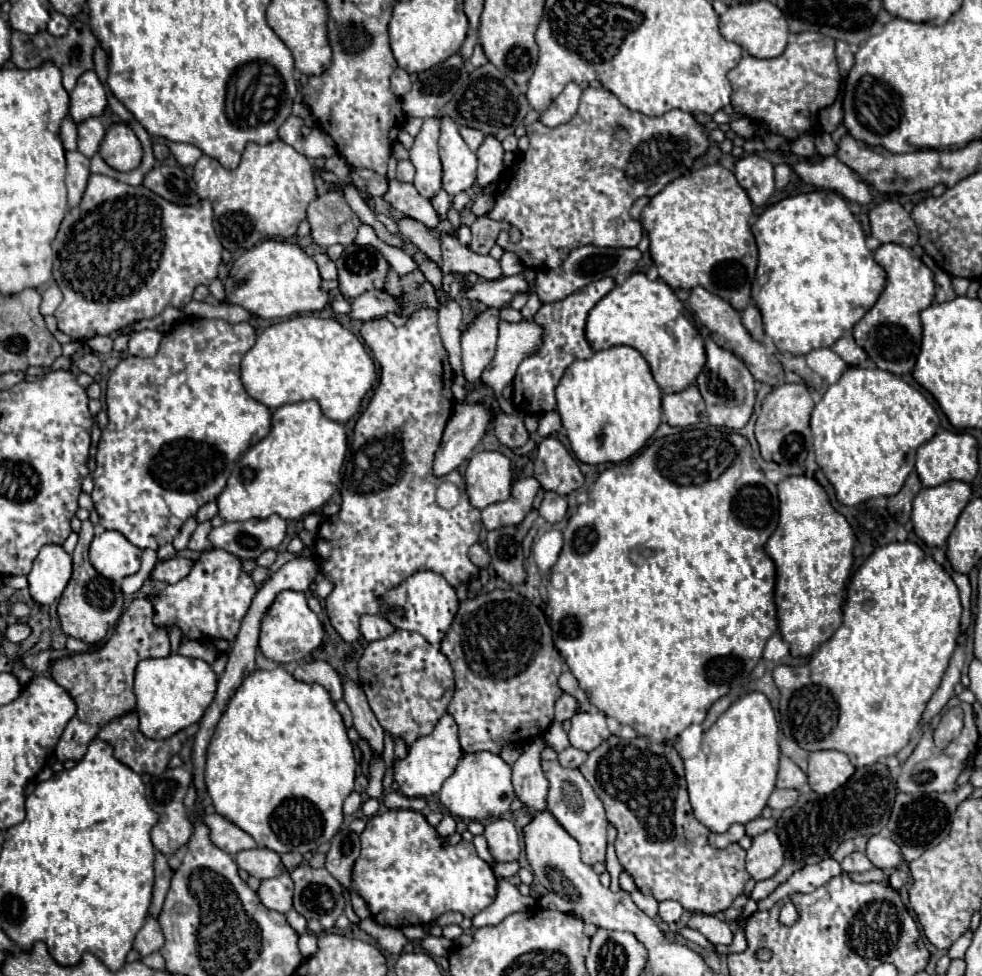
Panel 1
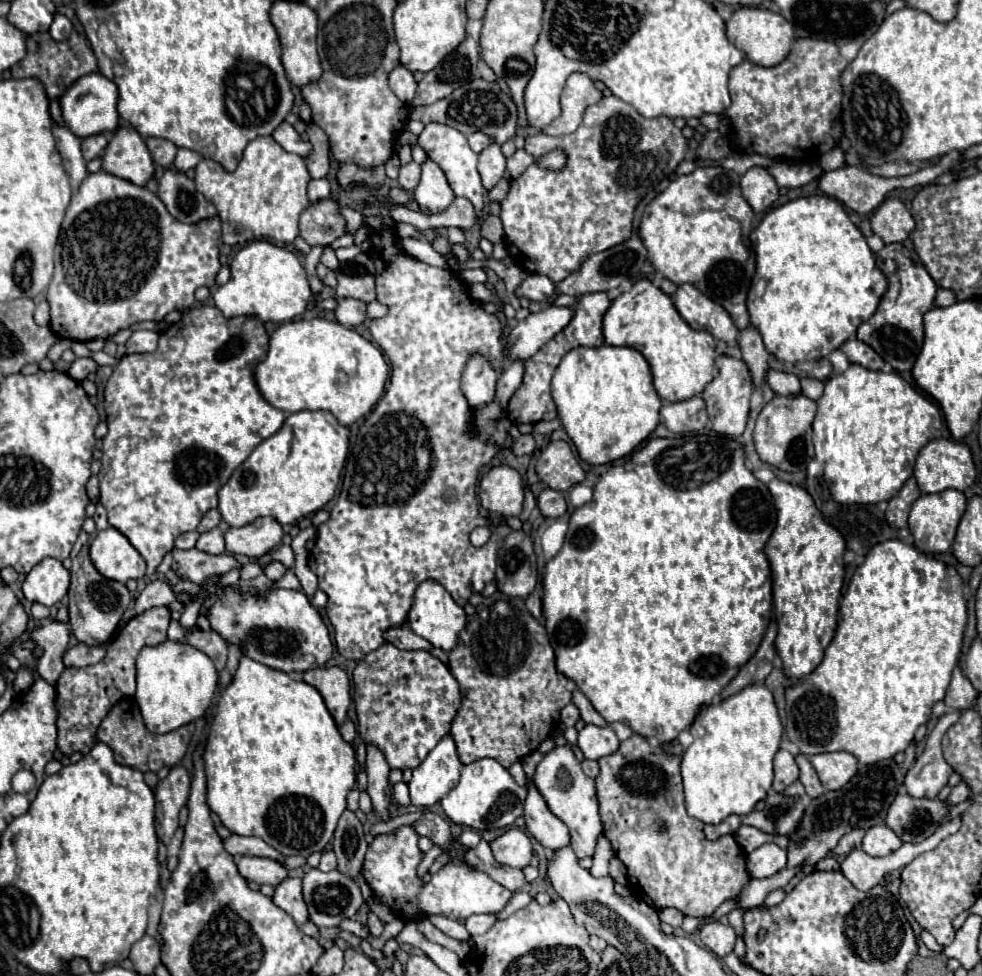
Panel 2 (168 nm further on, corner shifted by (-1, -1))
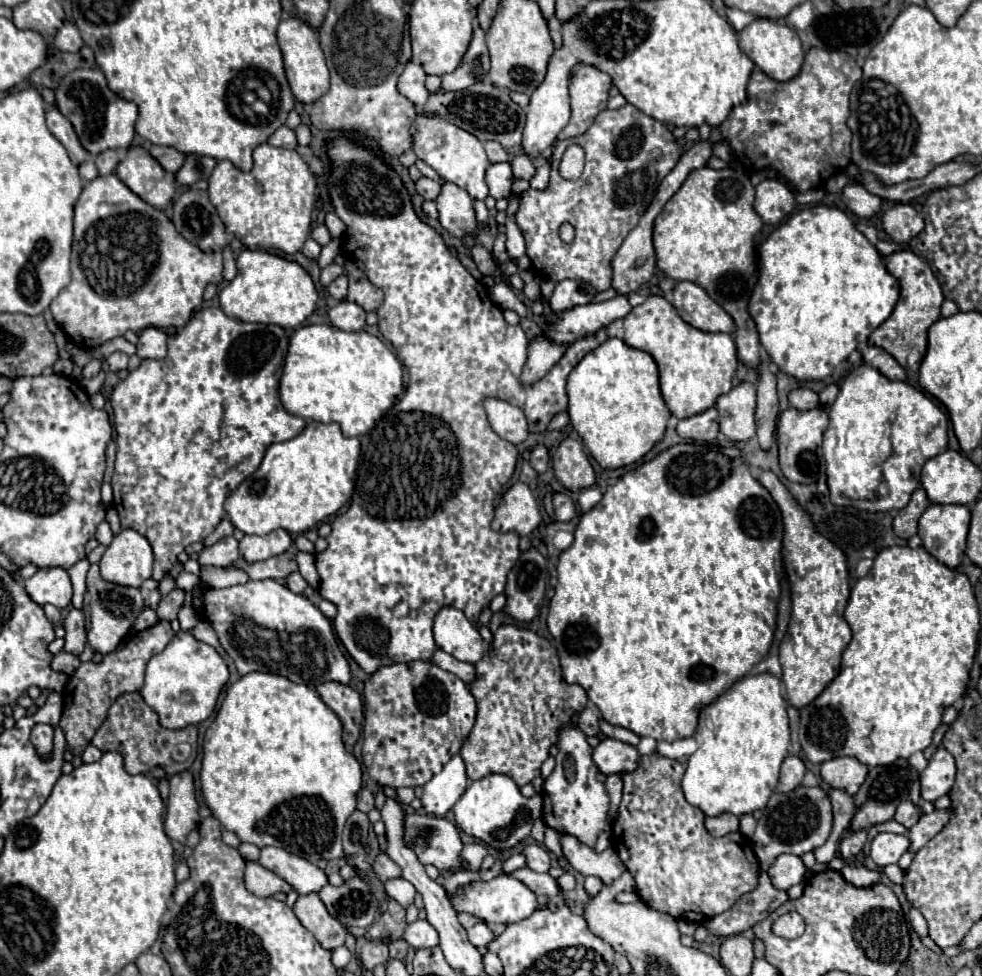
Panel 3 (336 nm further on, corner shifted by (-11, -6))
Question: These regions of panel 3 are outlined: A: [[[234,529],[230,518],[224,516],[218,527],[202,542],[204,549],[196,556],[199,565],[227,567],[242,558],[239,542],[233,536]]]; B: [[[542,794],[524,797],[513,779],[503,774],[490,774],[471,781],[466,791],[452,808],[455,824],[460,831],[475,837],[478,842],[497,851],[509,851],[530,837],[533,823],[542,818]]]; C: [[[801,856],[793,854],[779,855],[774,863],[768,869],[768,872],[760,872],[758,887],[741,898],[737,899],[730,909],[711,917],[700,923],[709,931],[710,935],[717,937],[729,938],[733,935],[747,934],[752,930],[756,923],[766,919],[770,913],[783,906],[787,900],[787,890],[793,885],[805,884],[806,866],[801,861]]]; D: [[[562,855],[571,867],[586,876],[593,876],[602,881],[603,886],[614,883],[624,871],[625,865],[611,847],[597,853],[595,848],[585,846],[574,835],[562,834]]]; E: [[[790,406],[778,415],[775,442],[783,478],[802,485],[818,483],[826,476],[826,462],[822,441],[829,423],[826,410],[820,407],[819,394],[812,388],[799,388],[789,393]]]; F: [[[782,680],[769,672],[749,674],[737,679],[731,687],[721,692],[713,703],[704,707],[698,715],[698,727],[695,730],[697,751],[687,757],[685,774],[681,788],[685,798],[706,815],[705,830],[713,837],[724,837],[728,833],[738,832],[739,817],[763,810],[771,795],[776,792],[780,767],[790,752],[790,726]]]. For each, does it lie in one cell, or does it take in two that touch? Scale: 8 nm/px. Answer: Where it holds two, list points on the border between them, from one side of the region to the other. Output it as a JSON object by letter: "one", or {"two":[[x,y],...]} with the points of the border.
{"A":{"two":[[232,536],[224,536],[204,548]]},"B":"one","C":{"two":[[768,873],[769,881],[785,892]]},"D":"one","E":{"two":[[790,406],[799,410],[819,407]]},"F":{"two":[[706,816],[728,811],[738,817]]}}

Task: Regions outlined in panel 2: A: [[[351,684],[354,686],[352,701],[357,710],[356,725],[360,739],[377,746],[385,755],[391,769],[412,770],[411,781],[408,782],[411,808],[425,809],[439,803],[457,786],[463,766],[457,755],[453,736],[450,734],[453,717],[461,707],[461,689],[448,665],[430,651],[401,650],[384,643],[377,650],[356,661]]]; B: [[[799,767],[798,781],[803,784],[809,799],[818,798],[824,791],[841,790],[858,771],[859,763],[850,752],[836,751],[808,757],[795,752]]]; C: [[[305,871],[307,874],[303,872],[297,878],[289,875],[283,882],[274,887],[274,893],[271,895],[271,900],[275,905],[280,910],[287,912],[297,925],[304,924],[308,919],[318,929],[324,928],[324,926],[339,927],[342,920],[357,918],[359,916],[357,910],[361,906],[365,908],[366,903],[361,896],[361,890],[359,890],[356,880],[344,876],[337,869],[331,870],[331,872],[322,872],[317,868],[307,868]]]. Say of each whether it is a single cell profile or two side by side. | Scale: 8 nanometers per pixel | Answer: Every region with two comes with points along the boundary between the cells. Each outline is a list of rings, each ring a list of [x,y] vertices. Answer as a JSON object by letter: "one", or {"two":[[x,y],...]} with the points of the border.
{"A":{"two":[[449,733],[429,751],[412,770]]},"B":{"two":[[809,757],[808,761],[824,790]]},"C":{"two":[[301,875],[301,892],[307,908],[308,918]]}}

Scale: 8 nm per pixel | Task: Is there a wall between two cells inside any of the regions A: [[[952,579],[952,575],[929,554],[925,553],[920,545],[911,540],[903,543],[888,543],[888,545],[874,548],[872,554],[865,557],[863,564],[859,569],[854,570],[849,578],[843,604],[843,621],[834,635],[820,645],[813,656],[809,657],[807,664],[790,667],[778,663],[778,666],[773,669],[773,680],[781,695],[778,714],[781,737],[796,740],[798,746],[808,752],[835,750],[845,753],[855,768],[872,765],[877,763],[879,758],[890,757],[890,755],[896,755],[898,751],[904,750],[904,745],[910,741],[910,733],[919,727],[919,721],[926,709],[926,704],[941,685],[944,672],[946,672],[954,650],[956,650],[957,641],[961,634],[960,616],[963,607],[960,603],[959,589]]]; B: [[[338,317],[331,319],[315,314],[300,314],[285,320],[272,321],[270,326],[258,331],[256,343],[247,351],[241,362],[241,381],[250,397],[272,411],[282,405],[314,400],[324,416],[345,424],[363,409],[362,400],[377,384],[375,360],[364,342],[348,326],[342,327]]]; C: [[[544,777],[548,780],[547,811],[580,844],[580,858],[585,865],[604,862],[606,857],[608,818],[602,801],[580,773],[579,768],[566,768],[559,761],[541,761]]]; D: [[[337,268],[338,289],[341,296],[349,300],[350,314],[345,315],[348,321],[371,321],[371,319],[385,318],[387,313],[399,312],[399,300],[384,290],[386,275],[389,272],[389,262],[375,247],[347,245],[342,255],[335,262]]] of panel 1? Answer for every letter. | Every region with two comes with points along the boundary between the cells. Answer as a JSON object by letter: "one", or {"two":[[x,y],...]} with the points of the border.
{"A":"one","B":"one","C":"one","D":{"two":[[383,290],[366,290],[349,300]]}}

